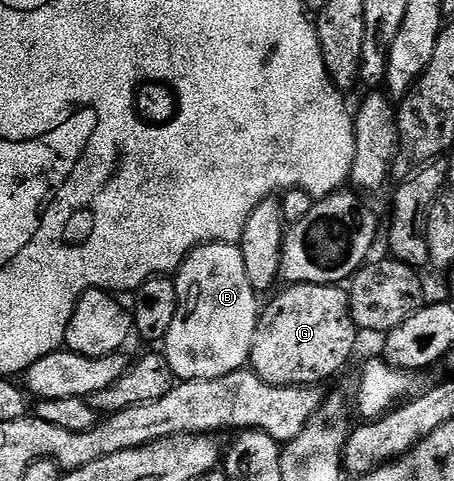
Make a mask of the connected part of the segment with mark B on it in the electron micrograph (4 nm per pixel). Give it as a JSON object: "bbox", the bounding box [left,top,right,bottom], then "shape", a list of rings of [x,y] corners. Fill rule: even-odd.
{"bbox":[162,243,262,380],"shape":[[[204,243],[175,272],[178,313],[162,340],[162,353],[177,380],[213,379],[241,370],[252,358],[262,299],[250,285],[246,261],[234,243]]]}

